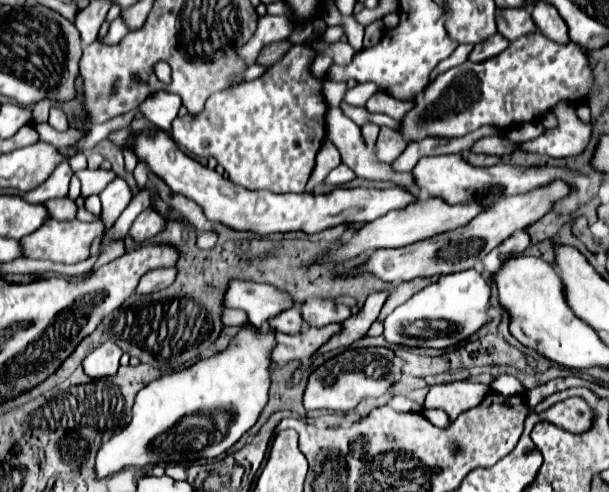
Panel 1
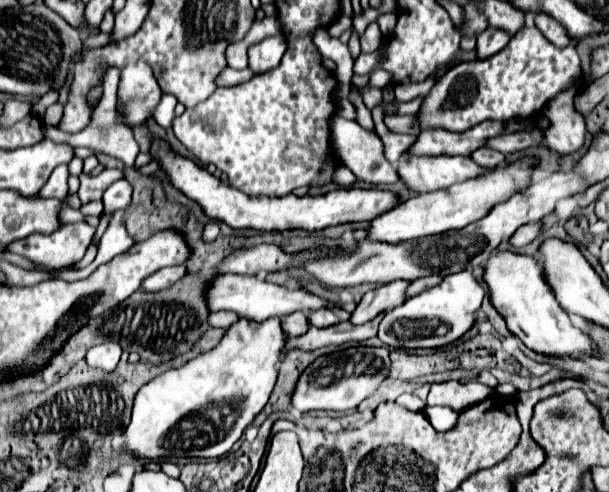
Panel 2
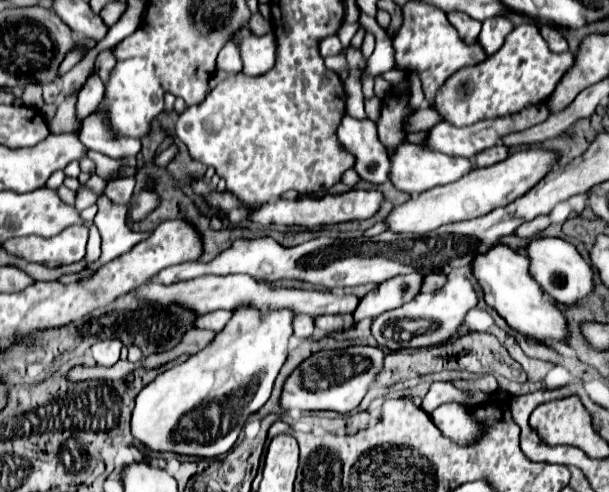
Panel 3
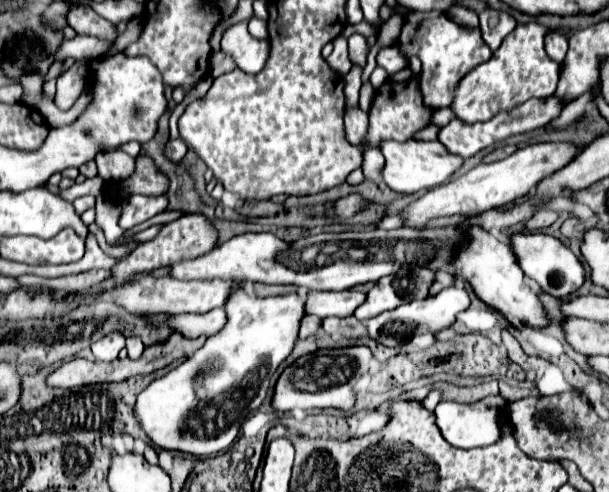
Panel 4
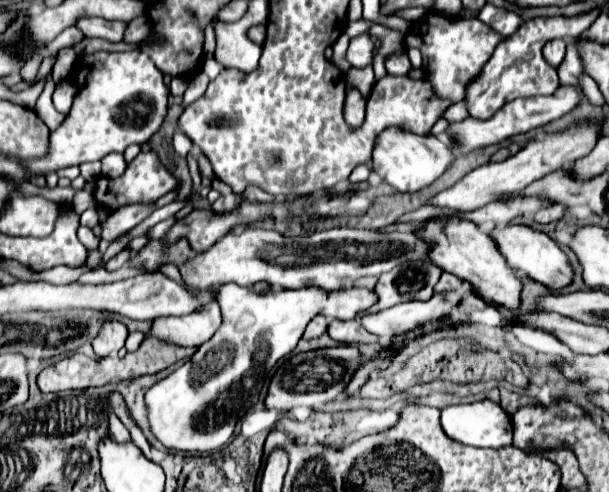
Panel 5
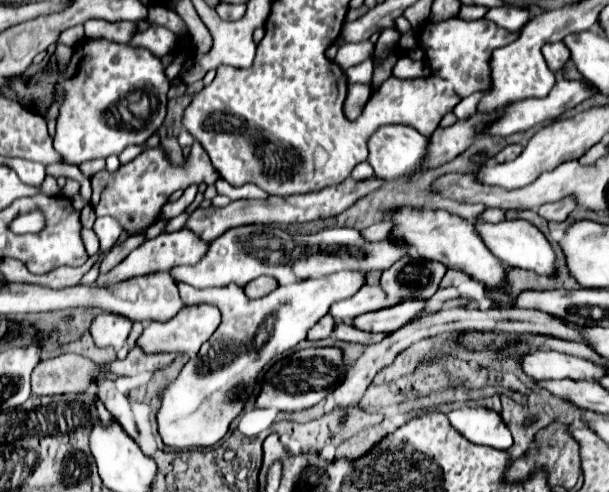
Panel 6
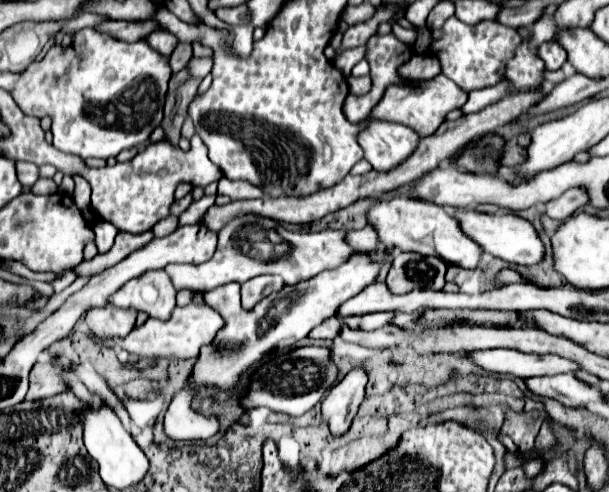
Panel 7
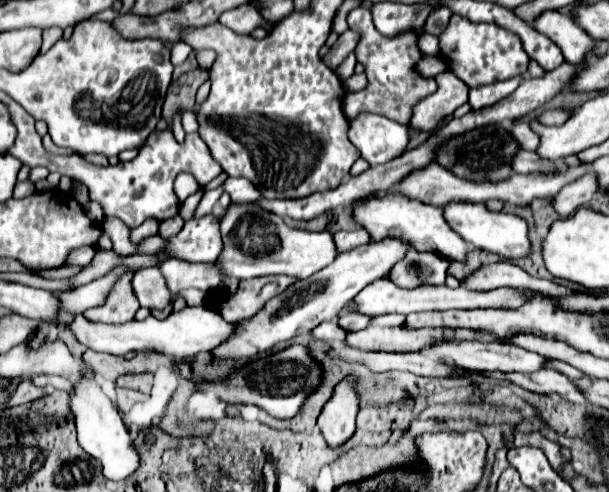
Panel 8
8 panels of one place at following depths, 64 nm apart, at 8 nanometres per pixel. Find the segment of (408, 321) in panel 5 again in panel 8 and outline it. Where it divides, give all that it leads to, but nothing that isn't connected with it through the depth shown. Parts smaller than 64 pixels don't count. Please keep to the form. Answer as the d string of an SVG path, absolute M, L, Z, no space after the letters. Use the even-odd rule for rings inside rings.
M346 314L346 316L338 318L340 328L344 328L348 332L364 330L368 326L368 322L370 322L370 316L366 316L366 314Z

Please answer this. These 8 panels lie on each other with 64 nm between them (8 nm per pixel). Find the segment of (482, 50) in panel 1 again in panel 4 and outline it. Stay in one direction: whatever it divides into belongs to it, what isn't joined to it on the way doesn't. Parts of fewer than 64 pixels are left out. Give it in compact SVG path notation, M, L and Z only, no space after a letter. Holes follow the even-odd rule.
M484 8L484 12L480 12L478 18L480 18L484 40L492 50L496 50L502 44L502 40L516 28L516 20L502 10Z

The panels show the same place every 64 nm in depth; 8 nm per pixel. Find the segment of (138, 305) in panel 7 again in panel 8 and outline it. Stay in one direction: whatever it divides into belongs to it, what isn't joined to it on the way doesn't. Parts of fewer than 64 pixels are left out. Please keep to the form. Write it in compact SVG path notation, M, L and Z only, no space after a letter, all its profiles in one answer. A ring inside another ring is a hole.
M158 268L138 270L132 278L132 288L144 308L164 308L170 300L170 292L166 288L166 280Z

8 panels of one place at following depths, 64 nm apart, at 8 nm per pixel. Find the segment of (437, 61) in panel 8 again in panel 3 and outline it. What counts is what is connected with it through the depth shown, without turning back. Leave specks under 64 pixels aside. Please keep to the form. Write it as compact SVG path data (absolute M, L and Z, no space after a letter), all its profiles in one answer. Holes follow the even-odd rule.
M361 11L360 24L366 28L366 32L374 34L376 38L376 50L374 54L368 58L368 68L366 74L378 76L382 72L388 72L394 68L394 52L392 52L392 40L388 38L386 30L382 26L378 26L376 18L370 18Z

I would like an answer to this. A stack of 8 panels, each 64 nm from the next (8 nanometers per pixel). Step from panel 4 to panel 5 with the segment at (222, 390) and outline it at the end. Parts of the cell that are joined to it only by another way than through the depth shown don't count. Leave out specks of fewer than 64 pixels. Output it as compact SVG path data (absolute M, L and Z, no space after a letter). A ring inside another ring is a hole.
M222 284L216 288L216 302L222 308L222 326L208 342L204 342L190 360L186 360L176 372L172 372L166 380L160 380L146 392L148 420L154 436L170 450L182 450L192 454L208 454L212 450L220 450L234 436L234 426L256 402L264 388L268 372L274 364L288 356L296 344L300 342L308 320L316 318L326 298L330 296L324 288L292 288L280 292L268 292L264 296L254 294L250 288L242 288L238 284Z

